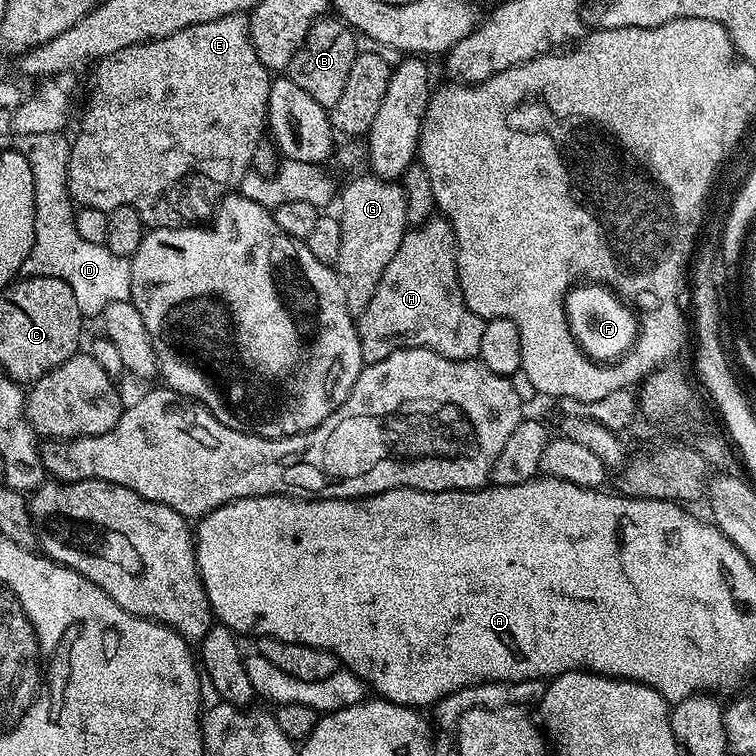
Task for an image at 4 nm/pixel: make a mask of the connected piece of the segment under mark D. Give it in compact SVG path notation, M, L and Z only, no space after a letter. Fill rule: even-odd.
M32 158L30 174L34 174L34 246L22 262L20 276L62 278L74 291L81 317L88 321L94 316L94 306L102 308L106 298L120 301L120 262L103 243L88 240L76 225L77 209L68 194L67 159Z

